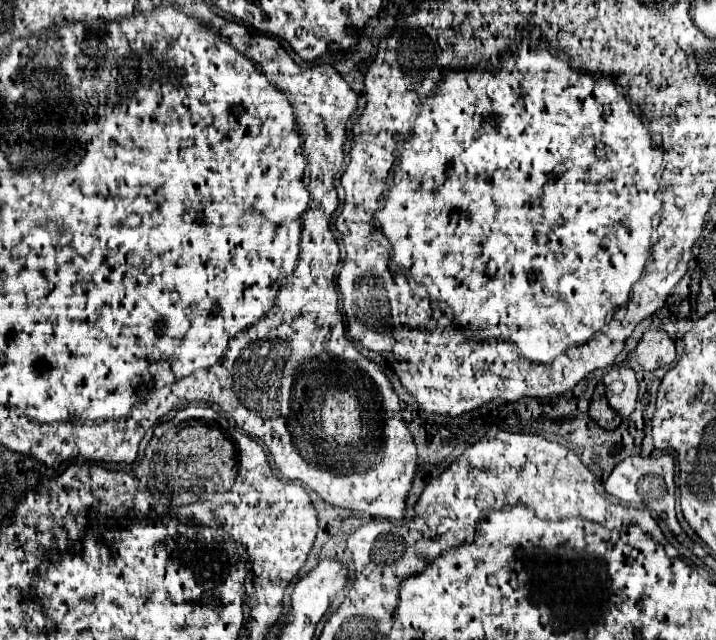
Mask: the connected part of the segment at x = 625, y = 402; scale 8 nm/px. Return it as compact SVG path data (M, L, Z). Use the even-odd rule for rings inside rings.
M629 366L613 368L609 374L603 376L605 388L607 388L607 400L609 404L627 418L637 402L637 378L635 372Z

